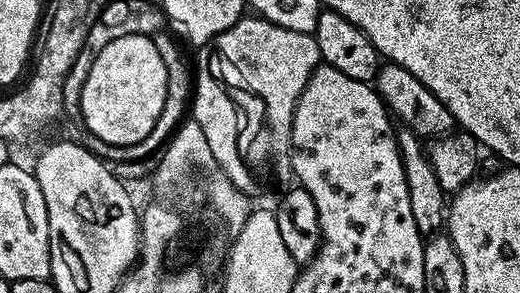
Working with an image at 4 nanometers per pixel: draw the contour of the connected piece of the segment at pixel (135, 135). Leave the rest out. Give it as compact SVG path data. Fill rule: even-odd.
M125 35L110 41L93 61L81 91L81 123L101 141L128 147L153 133L161 109L165 109L167 74L150 35Z

